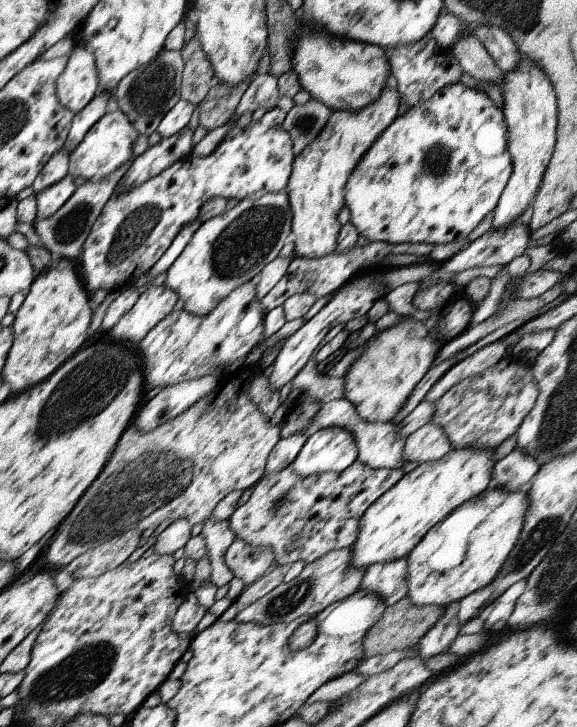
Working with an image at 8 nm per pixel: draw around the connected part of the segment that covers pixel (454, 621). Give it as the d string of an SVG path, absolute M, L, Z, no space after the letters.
M454 602L445 606L444 616L440 622L436 622L419 641L419 656L428 660L432 656L448 653L448 646L452 644L459 634L460 624L457 618L459 612L459 602Z

